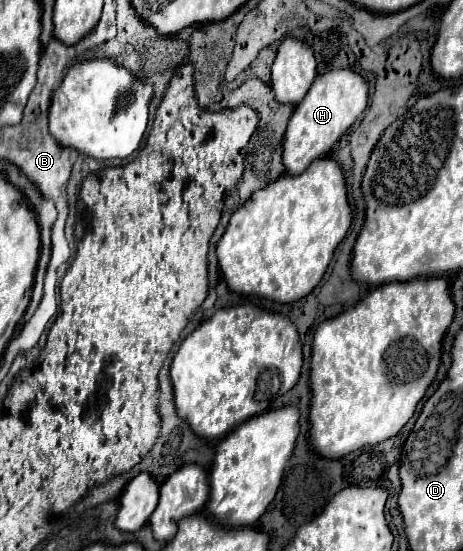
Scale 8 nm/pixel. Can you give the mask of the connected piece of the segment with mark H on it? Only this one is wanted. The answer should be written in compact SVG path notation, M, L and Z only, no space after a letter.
M334 69L316 77L308 95L296 105L282 143L282 163L288 175L300 175L314 159L324 157L342 133L360 117L368 105L368 83L352 69Z

